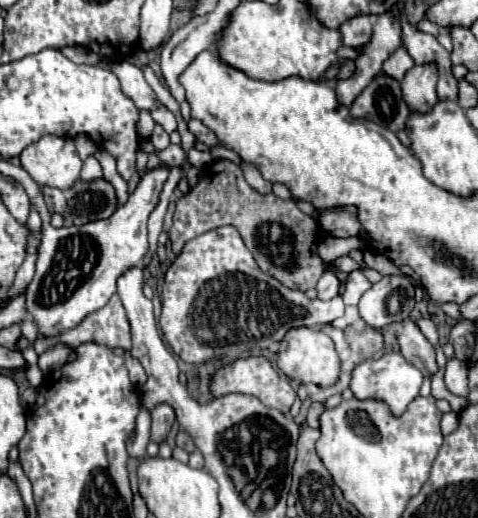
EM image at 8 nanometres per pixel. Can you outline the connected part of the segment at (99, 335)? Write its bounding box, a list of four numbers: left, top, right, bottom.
[34,294,132,354]

